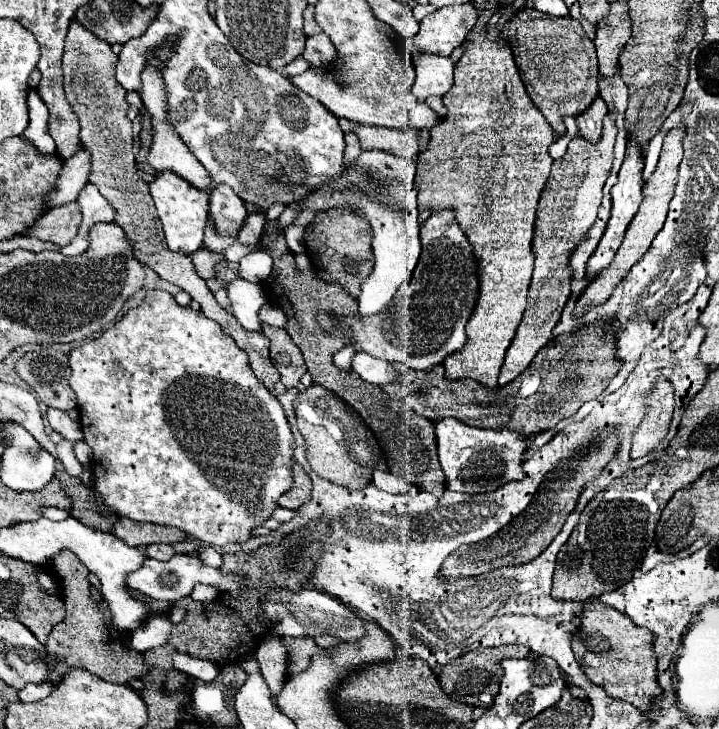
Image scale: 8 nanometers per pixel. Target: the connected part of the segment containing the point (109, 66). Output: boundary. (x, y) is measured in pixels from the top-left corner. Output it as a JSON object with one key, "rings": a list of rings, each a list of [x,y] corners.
{"rings":[[[77,19],[71,21],[69,33],[65,39],[65,53],[63,53],[63,77],[65,77],[65,95],[71,103],[75,115],[81,123],[81,143],[83,147],[89,147],[93,157],[93,167],[89,181],[99,189],[99,193],[115,207],[117,219],[115,223],[123,227],[127,239],[133,243],[133,249],[137,251],[137,257],[141,263],[151,267],[163,281],[173,283],[187,291],[199,305],[201,313],[207,319],[213,319],[221,325],[221,329],[237,343],[239,349],[243,349],[249,355],[249,365],[255,373],[255,377],[273,391],[275,383],[279,381],[279,373],[275,371],[271,359],[269,359],[269,339],[265,339],[259,331],[247,331],[241,327],[241,323],[219,307],[217,299],[205,285],[205,279],[201,279],[195,273],[195,267],[187,255],[177,255],[165,247],[165,237],[161,231],[161,223],[157,219],[157,211],[153,207],[153,199],[149,195],[149,185],[137,175],[135,171],[135,155],[131,151],[133,147],[133,125],[127,119],[127,101],[125,101],[125,89],[115,79],[115,63],[117,55],[111,51],[111,45],[99,37],[95,37],[91,31],[87,31]]]}

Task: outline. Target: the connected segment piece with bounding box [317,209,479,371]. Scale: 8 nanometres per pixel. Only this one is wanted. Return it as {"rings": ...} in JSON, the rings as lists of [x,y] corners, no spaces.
{"rings":[[[449,209],[433,213],[421,227],[421,257],[417,263],[417,269],[413,275],[399,287],[395,297],[389,301],[389,305],[377,313],[377,315],[351,315],[345,319],[339,319],[337,315],[329,311],[321,311],[317,315],[317,323],[323,331],[331,333],[337,327],[347,325],[349,335],[351,335],[351,345],[357,351],[369,353],[377,359],[397,359],[405,363],[407,367],[421,369],[421,371],[431,371],[435,365],[441,365],[445,357],[449,357],[453,351],[459,351],[465,341],[465,323],[469,321],[477,297],[479,297],[479,281],[477,281],[477,261],[473,255],[473,249],[469,241],[465,239],[463,231],[457,227],[457,221],[453,219],[453,213]]]}

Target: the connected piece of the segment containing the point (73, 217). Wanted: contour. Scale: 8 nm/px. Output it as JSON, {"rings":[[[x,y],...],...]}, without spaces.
{"rings":[[[73,201],[73,203],[65,203],[61,207],[49,209],[37,221],[37,227],[33,227],[33,231],[29,231],[29,235],[63,247],[65,243],[73,241],[73,235],[77,235],[79,223],[81,223],[81,209],[79,209],[77,201]]]}

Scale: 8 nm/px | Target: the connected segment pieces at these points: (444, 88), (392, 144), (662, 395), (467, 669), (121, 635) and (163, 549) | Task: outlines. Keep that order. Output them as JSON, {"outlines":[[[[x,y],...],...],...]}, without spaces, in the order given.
{"outlines":[[[[421,55],[415,61],[417,79],[413,85],[413,95],[417,99],[427,99],[429,95],[443,97],[453,85],[453,63],[451,57]]],[[[359,125],[355,133],[359,135],[363,149],[383,149],[405,159],[415,159],[421,153],[421,133],[417,129],[387,129]]],[[[661,381],[655,383],[655,389],[651,393],[651,407],[645,419],[641,421],[639,429],[633,435],[631,445],[631,459],[639,459],[649,455],[667,435],[671,415],[673,415],[673,387],[669,383]]],[[[501,645],[501,647],[491,647],[491,649],[475,649],[469,651],[457,659],[451,659],[445,663],[439,671],[439,685],[441,689],[455,701],[473,705],[473,707],[485,707],[489,709],[493,705],[493,699],[499,693],[499,679],[501,679],[501,667],[499,661],[507,657],[517,657],[523,659],[529,655],[529,649],[523,645]]],[[[61,551],[61,555],[57,555],[57,559],[53,561],[53,567],[59,573],[59,577],[63,579],[67,615],[61,623],[57,623],[53,627],[53,631],[49,633],[49,639],[45,643],[47,661],[53,667],[51,675],[47,677],[47,683],[57,685],[73,667],[85,669],[101,679],[107,679],[107,681],[119,683],[119,685],[127,685],[133,679],[143,679],[145,675],[149,675],[151,671],[145,665],[143,653],[139,653],[131,647],[131,633],[119,631],[111,623],[113,617],[111,617],[107,601],[101,601],[101,603],[93,601],[91,585],[87,579],[89,569],[79,561],[79,557],[75,557],[71,551]]],[[[157,543],[157,545],[149,545],[145,553],[147,553],[147,557],[157,559],[157,561],[169,561],[169,559],[175,555],[175,551],[173,551],[171,545],[161,545],[161,543]]]]}

